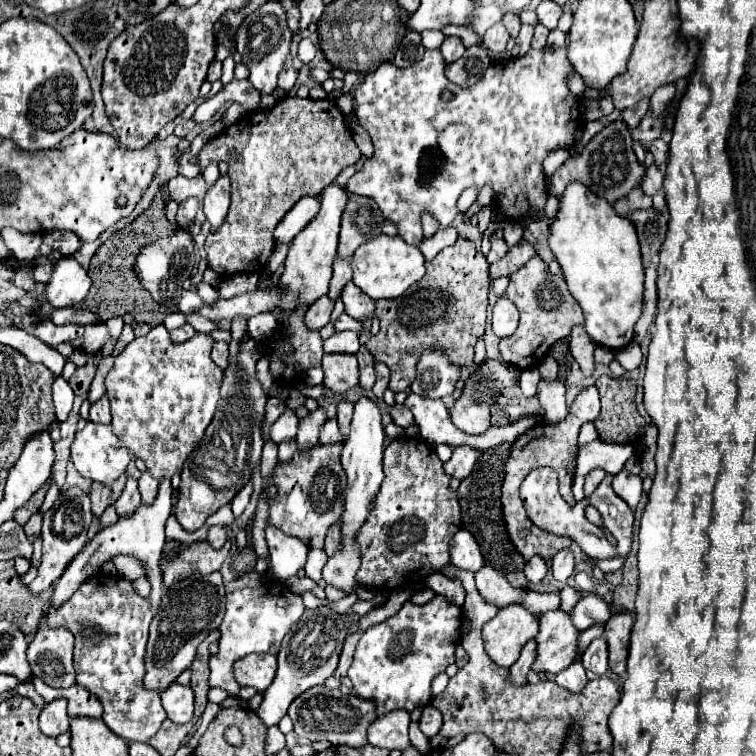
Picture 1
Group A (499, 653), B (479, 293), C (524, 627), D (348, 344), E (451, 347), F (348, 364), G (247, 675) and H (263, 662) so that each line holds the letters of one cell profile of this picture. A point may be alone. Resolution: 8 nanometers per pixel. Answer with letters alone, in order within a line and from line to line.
A C
B E
D
F
G H

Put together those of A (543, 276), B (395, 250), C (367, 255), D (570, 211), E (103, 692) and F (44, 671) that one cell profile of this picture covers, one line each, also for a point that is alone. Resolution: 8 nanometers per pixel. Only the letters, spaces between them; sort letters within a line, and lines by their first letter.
A
B C
D
E
F

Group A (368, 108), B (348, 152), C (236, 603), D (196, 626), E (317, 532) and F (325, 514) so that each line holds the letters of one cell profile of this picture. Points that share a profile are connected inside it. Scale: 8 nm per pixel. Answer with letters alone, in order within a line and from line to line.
A
B
C
D
E F

